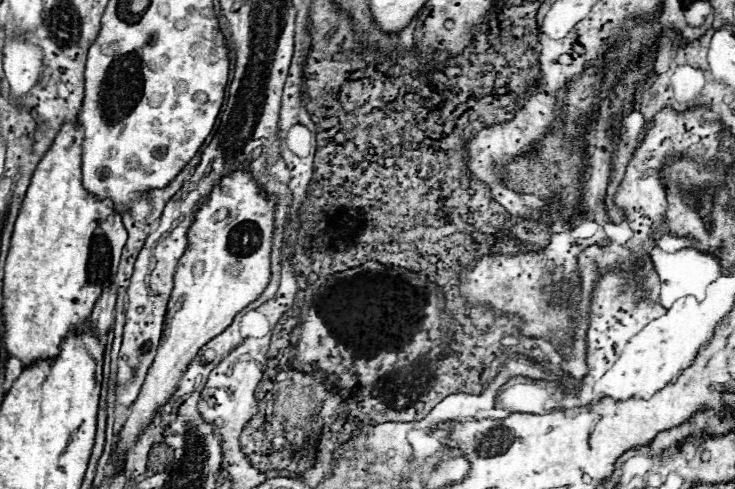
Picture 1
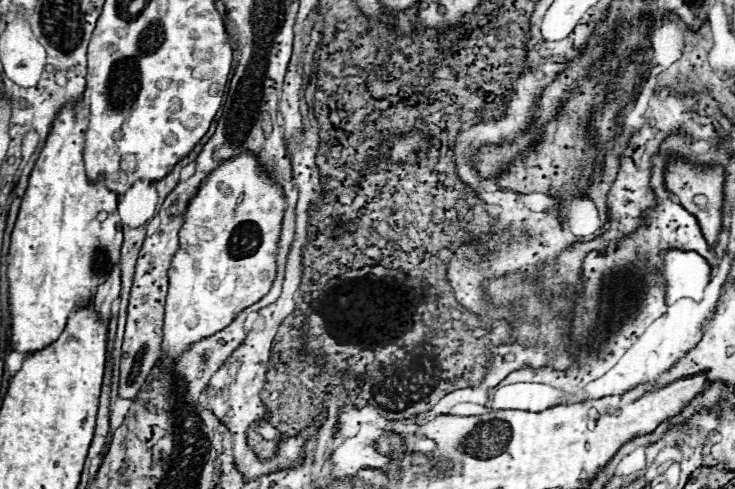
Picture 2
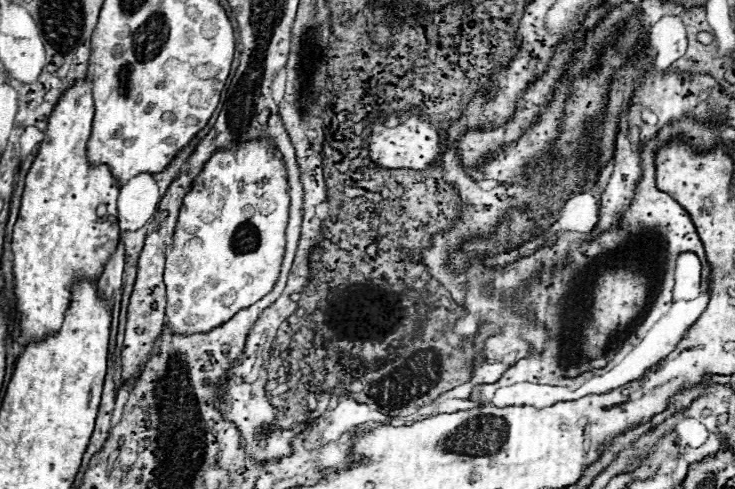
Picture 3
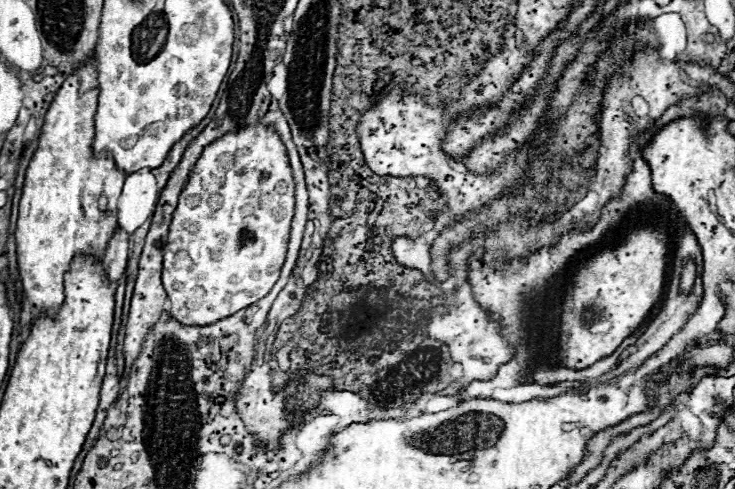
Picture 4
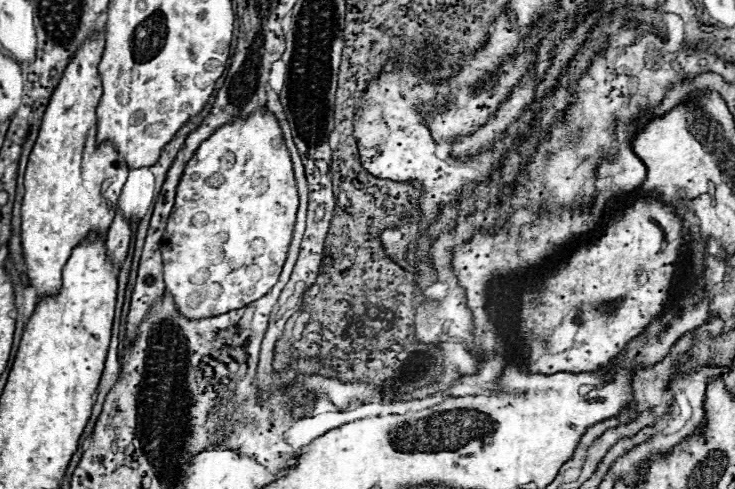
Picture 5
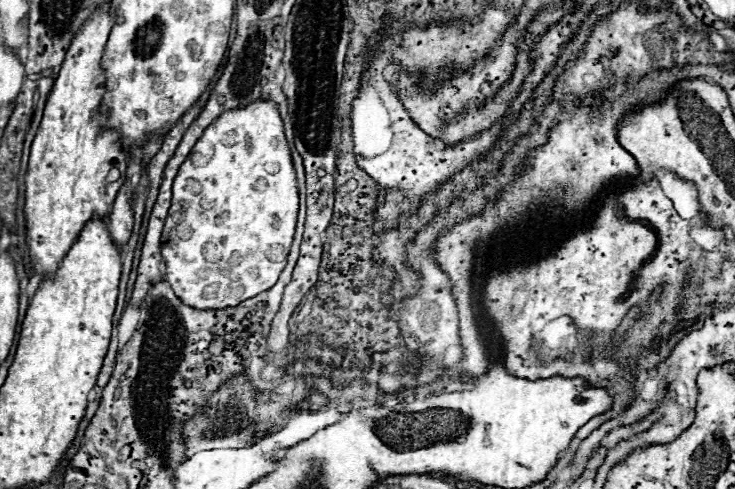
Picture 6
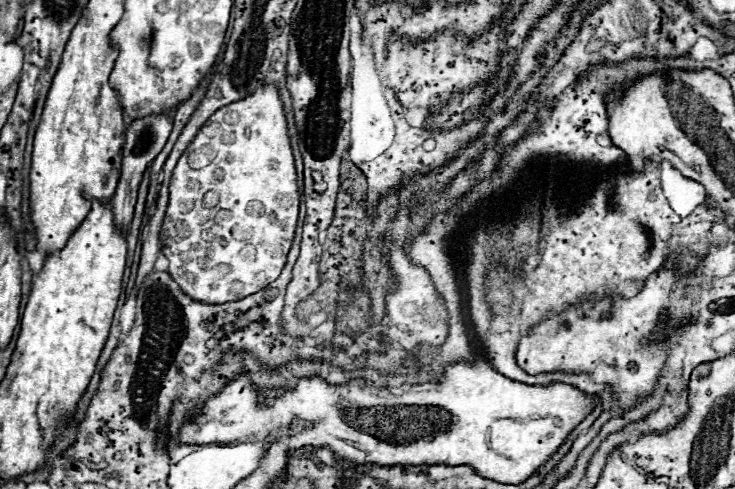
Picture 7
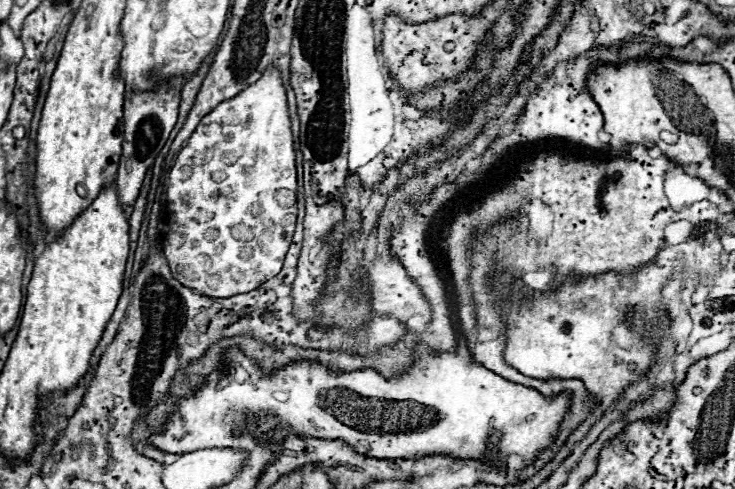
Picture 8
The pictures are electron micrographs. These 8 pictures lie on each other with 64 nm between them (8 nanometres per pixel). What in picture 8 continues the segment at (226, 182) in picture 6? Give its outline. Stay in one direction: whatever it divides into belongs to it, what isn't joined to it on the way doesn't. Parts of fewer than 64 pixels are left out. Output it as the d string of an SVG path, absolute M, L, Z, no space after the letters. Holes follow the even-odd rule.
M270 68L256 84L248 86L232 100L218 104L202 118L168 174L166 204L158 230L170 272L174 272L174 278L182 286L210 298L238 296L260 288L266 280L278 276L286 248L292 244L298 212L296 194L296 158L286 90L280 72Z

